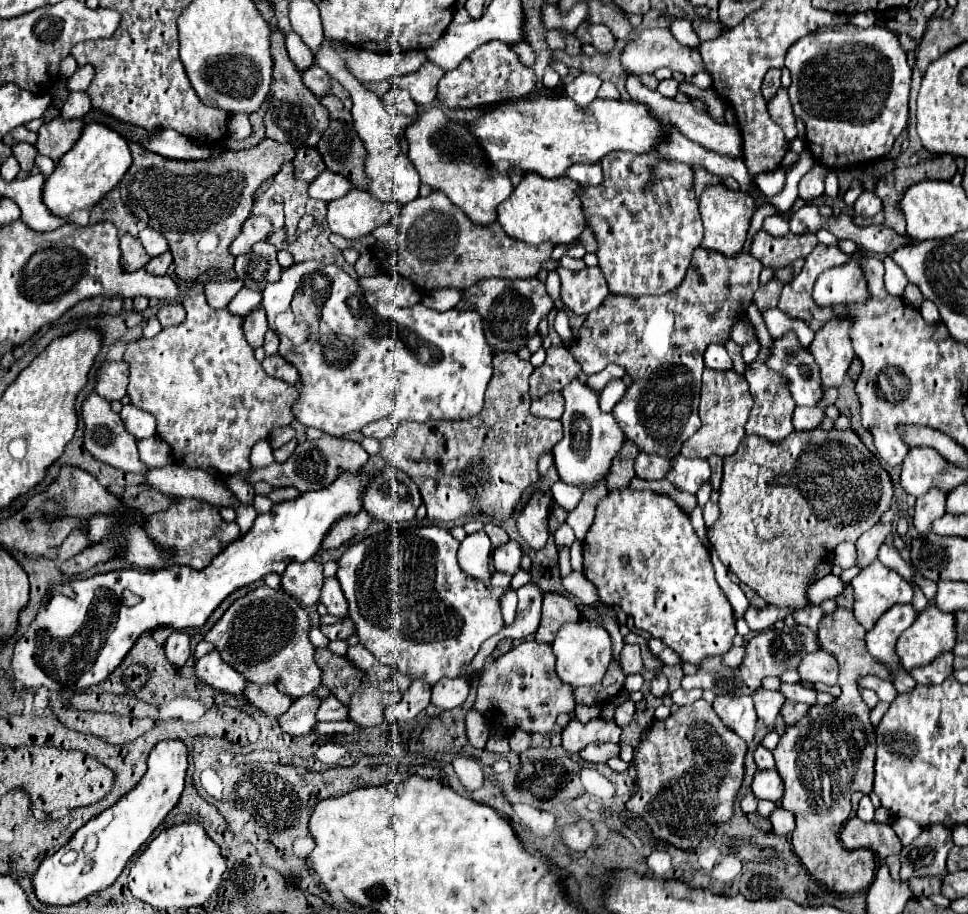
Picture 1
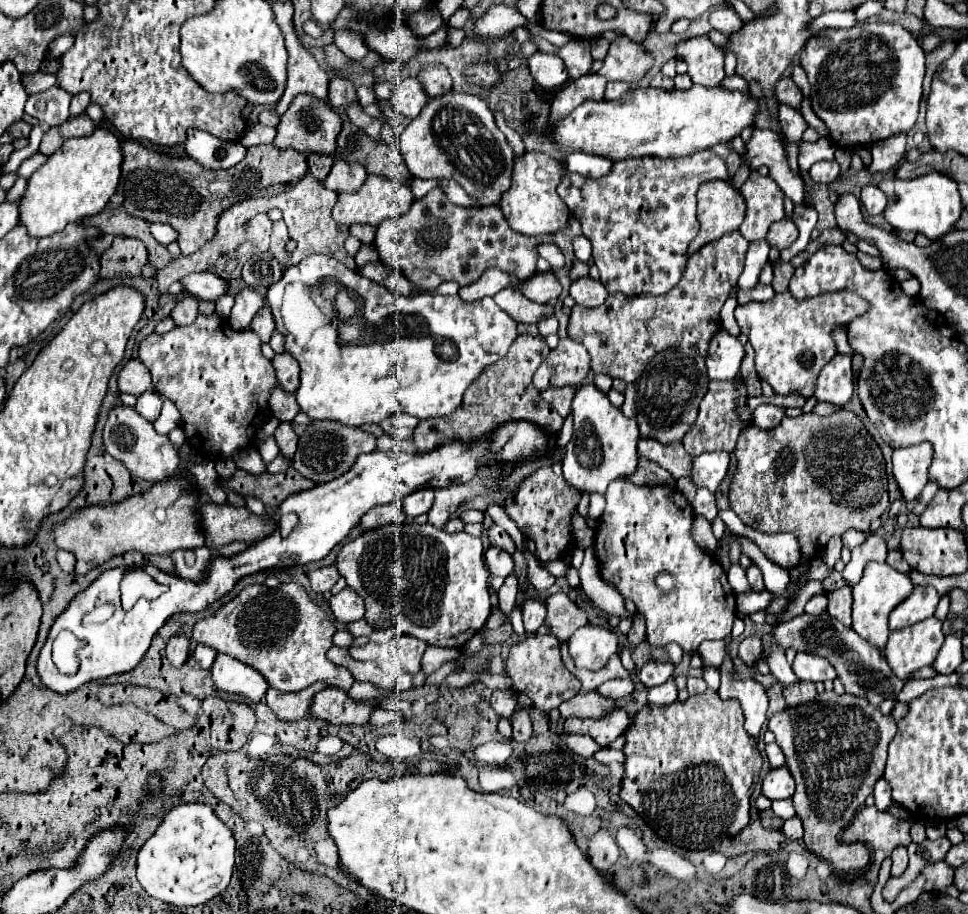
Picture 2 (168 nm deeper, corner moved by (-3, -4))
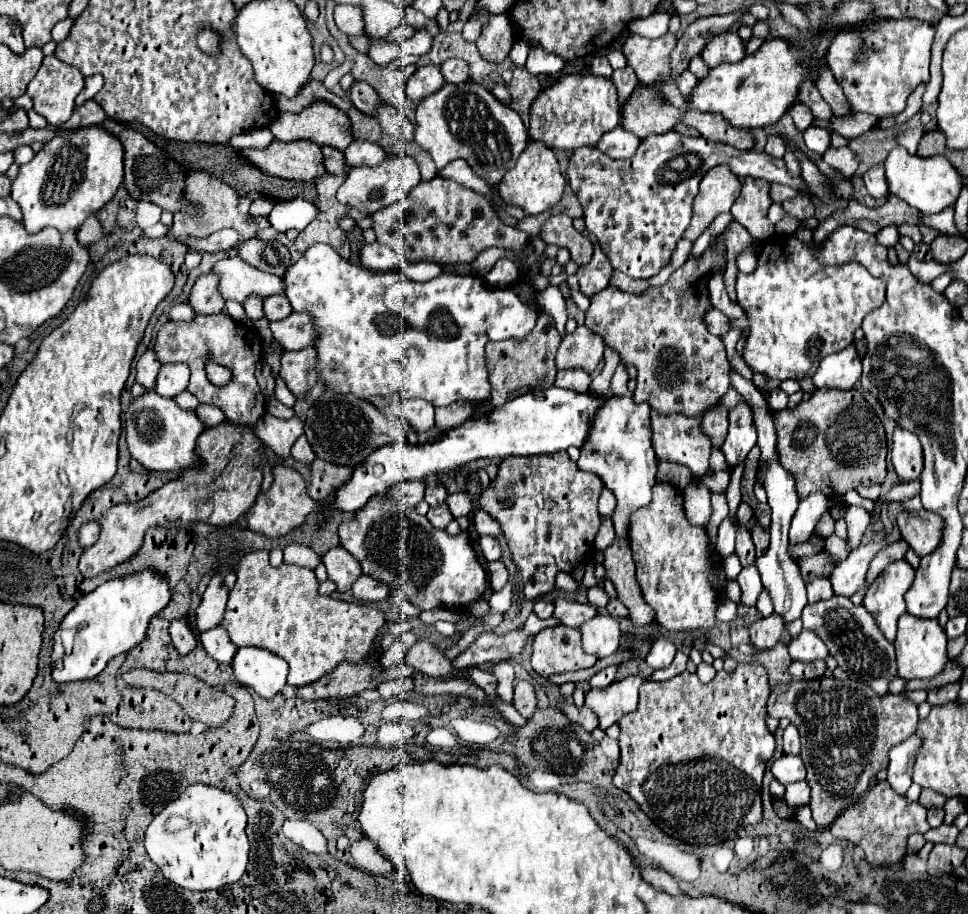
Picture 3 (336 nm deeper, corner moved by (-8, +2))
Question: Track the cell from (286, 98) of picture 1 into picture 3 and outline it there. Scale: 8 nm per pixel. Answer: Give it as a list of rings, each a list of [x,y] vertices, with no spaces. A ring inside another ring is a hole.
[[[321,100],[313,102],[307,108],[303,108],[299,114],[281,112],[269,128],[275,134],[275,138],[283,140],[283,142],[289,142],[289,140],[311,140],[315,144],[331,146],[331,148],[337,148],[337,150],[345,150],[353,142],[351,124],[349,124],[347,114],[341,112],[339,108],[327,104],[327,102],[321,102]]]

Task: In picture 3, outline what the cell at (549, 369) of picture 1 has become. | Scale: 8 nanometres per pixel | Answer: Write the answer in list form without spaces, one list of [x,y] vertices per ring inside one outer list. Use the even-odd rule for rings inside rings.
[[[579,326],[573,334],[563,338],[557,352],[557,368],[583,368],[585,372],[593,372],[603,358],[605,342],[587,326]]]

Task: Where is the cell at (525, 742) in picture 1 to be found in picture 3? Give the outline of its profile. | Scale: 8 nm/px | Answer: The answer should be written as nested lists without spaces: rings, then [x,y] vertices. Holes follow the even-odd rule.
[[[517,682],[515,684],[515,694],[513,694],[513,706],[525,716],[525,718],[531,718],[535,708],[537,708],[537,702],[535,702],[535,690],[529,682]]]

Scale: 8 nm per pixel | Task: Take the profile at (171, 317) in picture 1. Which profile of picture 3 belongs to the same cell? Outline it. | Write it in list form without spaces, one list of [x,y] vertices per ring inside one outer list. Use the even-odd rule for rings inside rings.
[[[213,272],[199,276],[195,282],[189,304],[195,308],[197,314],[219,314],[225,310],[225,300],[219,296],[219,276]]]

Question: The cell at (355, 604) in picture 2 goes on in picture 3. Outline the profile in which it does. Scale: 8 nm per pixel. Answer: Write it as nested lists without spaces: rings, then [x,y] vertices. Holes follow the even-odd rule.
[[[361,576],[353,584],[351,592],[357,600],[363,600],[363,602],[379,602],[389,596],[387,584],[381,584],[381,580],[375,580],[373,576]]]

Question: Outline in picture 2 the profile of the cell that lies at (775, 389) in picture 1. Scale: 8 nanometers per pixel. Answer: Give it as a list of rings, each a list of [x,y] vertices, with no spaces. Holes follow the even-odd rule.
[[[756,408],[754,410],[754,424],[758,428],[764,428],[764,430],[770,430],[772,426],[778,426],[778,422],[782,422],[786,410],[760,410]]]

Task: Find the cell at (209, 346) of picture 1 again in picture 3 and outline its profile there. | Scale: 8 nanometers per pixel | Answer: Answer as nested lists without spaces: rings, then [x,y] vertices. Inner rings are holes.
[[[211,314],[197,316],[191,324],[187,322],[167,322],[155,342],[155,352],[161,364],[169,362],[185,362],[191,368],[189,390],[199,398],[199,402],[209,402],[219,406],[225,412],[225,418],[239,424],[253,426],[265,414],[265,402],[257,402],[259,384],[255,378],[255,362],[261,358],[261,342],[257,338],[251,340],[249,330],[235,322],[229,314]],[[211,356],[223,366],[233,370],[233,380],[225,386],[213,386],[205,372],[205,360]]]

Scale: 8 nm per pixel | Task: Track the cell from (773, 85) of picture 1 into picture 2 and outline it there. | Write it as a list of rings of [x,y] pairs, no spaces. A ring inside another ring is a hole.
[[[784,76],[776,84],[776,98],[778,98],[780,104],[788,104],[788,106],[798,110],[800,100],[802,100],[802,92],[800,92],[800,88],[794,84],[794,80],[790,76]]]

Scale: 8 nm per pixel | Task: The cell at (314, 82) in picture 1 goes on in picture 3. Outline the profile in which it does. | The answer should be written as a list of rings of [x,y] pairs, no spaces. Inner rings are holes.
[[[355,82],[349,92],[349,98],[355,104],[355,108],[359,108],[363,114],[371,114],[371,116],[375,116],[379,106],[383,106],[377,90],[373,86],[369,86],[367,82]]]

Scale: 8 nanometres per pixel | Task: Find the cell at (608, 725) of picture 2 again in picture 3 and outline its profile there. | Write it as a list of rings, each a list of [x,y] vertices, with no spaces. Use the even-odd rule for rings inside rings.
[[[627,676],[611,682],[605,688],[591,688],[587,692],[585,704],[599,716],[599,726],[603,730],[637,708],[637,692],[641,684],[641,676]]]

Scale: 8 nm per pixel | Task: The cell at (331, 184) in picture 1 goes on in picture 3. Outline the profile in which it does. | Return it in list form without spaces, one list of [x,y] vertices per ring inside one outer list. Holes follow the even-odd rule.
[[[353,140],[353,144],[345,150],[347,166],[377,166],[385,160],[385,150],[371,140]]]

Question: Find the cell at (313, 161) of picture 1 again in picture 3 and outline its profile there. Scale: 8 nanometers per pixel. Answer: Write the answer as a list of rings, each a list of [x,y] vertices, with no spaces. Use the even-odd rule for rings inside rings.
[[[323,146],[323,156],[325,156],[325,168],[329,174],[341,174],[345,176],[347,172],[347,164],[345,164],[345,156],[341,150],[337,148],[329,148],[329,146]]]

